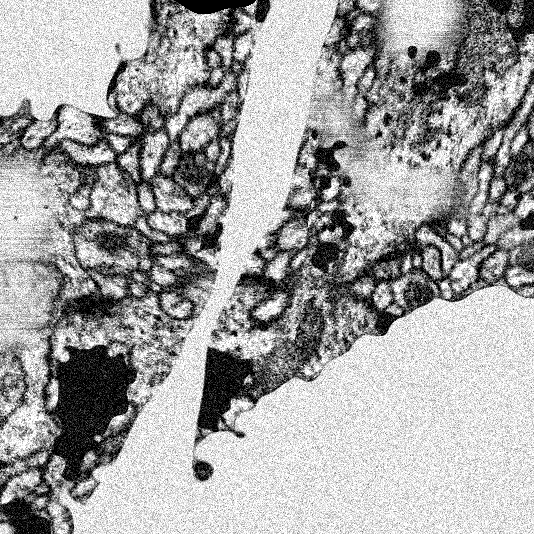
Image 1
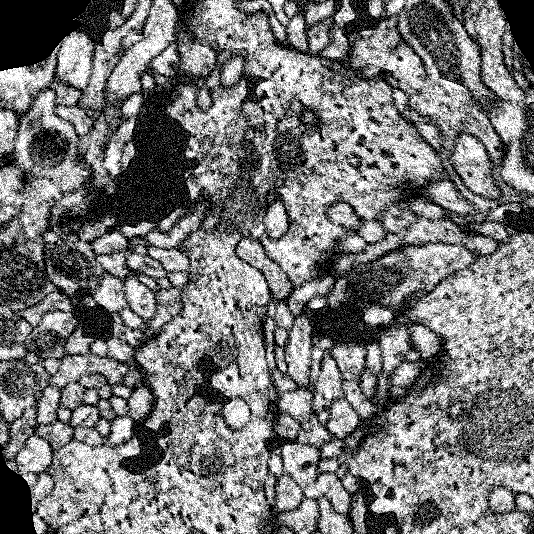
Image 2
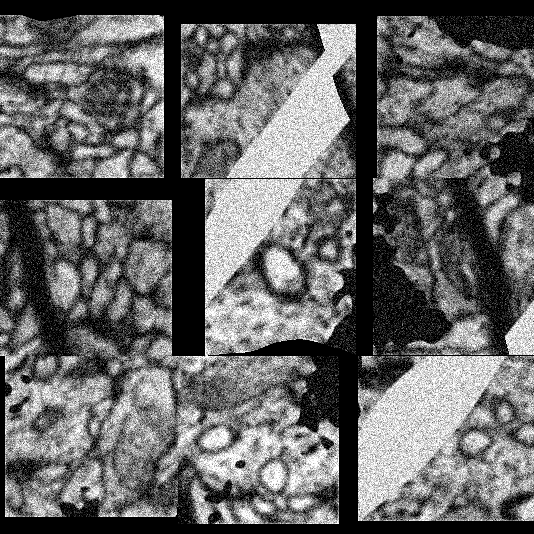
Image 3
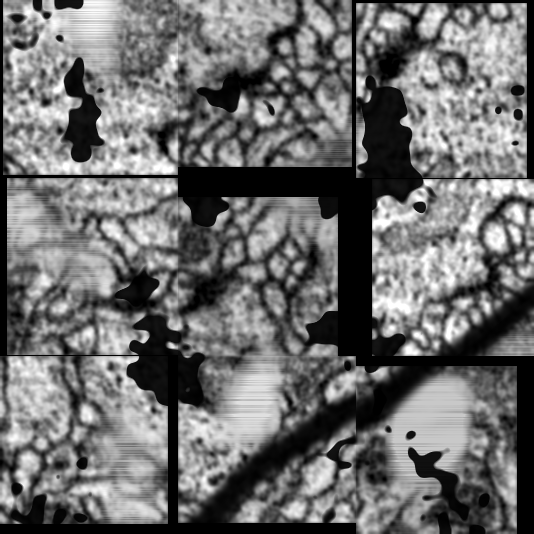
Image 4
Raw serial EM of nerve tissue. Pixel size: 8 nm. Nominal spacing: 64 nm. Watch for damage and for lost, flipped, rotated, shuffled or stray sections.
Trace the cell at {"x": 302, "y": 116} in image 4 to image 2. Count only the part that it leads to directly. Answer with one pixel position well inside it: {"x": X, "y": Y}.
{"x": 312, "y": 432}

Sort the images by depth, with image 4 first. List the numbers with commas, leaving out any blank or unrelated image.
4, 2, 3, 1

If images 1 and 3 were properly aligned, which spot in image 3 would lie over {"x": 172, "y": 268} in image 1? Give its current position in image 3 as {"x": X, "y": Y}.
{"x": 246, "y": 511}

